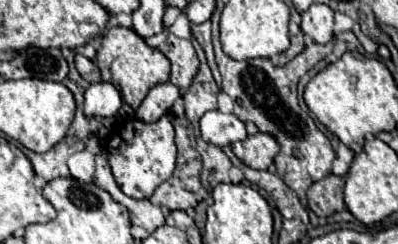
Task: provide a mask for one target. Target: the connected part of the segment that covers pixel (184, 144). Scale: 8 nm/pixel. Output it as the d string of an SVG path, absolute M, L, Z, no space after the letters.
M175 116L173 126L175 126L175 144L177 144L177 166L175 166L173 176L165 180L163 184L159 184L149 200L167 210L187 210L189 206L197 206L197 202L201 202L207 196L207 190L203 188L201 178L199 178L203 164L195 148L195 136L193 136L191 122L187 122L185 116Z

